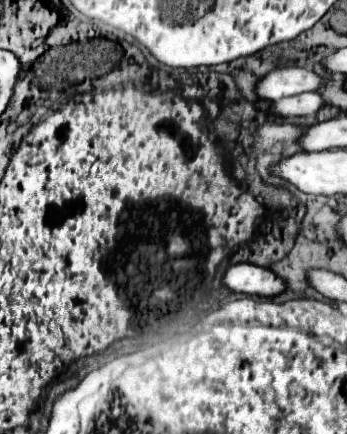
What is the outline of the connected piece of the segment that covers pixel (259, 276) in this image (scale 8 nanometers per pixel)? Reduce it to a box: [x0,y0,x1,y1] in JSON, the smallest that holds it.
[222,264,284,296]

